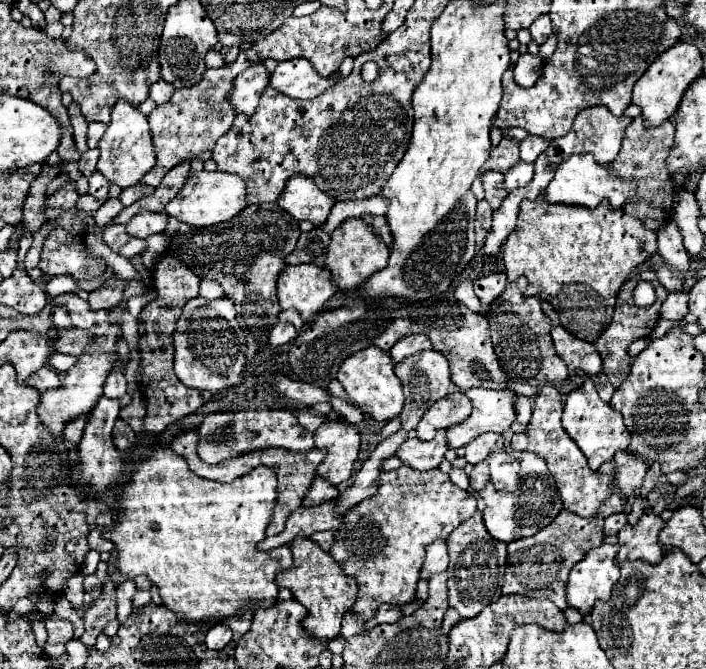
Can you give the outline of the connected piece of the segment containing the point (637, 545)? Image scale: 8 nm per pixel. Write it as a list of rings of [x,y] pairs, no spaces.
[[[650,509],[640,517],[640,521],[630,527],[626,525],[618,533],[618,545],[620,551],[616,555],[618,563],[622,561],[646,561],[646,563],[658,563],[662,561],[664,553],[658,543],[658,533],[662,529],[662,519],[654,515]]]

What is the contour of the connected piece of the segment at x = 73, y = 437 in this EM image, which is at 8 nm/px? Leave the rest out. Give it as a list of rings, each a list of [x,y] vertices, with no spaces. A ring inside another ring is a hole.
[[[76,417],[74,421],[70,421],[70,425],[66,425],[66,429],[62,431],[62,437],[66,441],[72,441],[72,443],[78,443],[82,439],[82,431],[84,431],[84,425],[86,425],[88,417]]]

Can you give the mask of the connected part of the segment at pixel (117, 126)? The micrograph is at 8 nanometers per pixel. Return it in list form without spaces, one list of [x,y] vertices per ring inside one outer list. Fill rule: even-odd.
[[[118,101],[112,109],[112,121],[100,139],[100,161],[98,171],[114,185],[126,189],[136,185],[154,165],[156,165],[156,153],[152,143],[152,133],[148,127],[146,115],[142,115],[134,105],[126,101]]]

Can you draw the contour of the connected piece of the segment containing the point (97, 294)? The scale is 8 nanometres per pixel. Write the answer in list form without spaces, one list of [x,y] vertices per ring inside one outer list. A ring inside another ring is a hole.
[[[116,279],[112,285],[102,285],[98,289],[94,289],[88,297],[88,303],[92,309],[112,309],[122,301],[124,289],[126,289],[126,281],[124,279]]]

